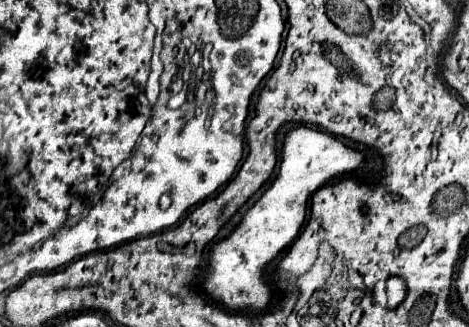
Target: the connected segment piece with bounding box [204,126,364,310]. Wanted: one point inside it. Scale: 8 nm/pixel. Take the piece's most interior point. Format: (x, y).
(309, 159)

